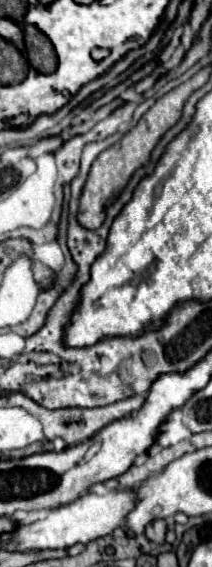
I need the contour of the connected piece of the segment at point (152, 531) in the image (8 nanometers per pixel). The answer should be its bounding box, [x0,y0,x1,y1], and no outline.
[146,519,168,545]

